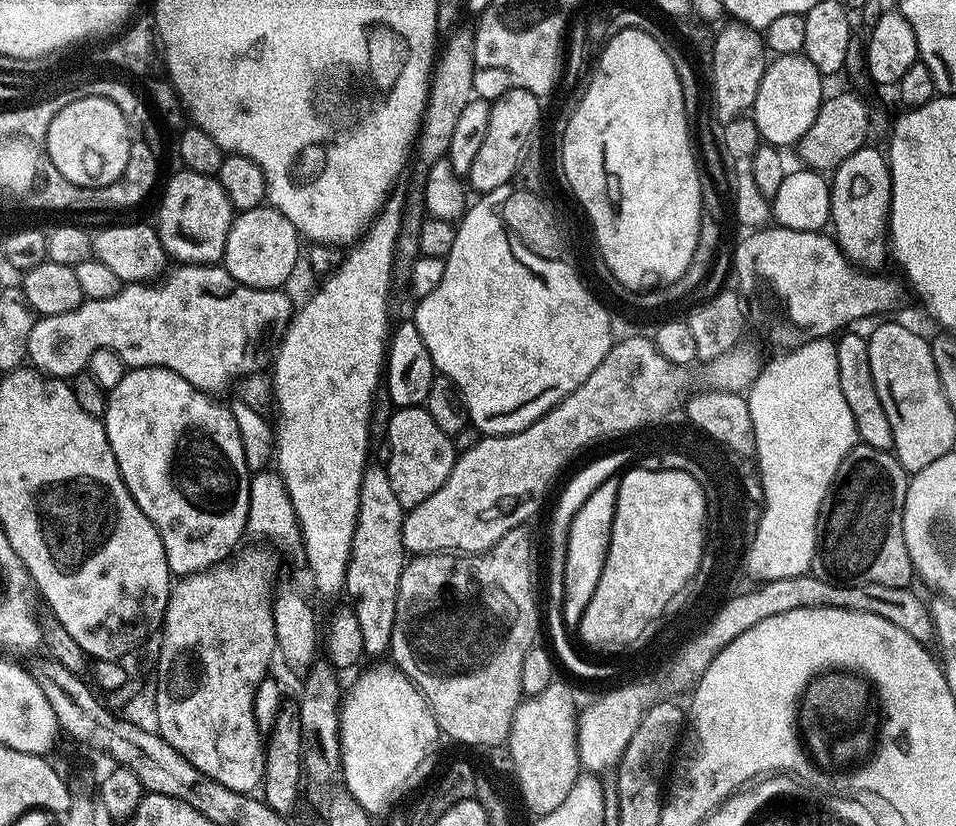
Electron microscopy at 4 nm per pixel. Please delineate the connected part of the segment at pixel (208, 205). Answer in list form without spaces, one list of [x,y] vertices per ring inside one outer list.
[[[179,170],[168,180],[160,200],[158,231],[167,255],[186,264],[216,264],[223,261],[226,238],[232,229],[234,209],[226,190],[215,176]]]

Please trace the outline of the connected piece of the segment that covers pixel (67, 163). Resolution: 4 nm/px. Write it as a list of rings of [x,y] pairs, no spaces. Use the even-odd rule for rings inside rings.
[[[98,97],[80,98],[70,103],[70,106],[58,110],[50,122],[47,141],[50,161],[61,171],[63,177],[78,187],[105,188],[130,167],[131,160],[128,159],[132,156],[132,140],[128,137],[128,124],[129,117],[124,116],[114,102]]]

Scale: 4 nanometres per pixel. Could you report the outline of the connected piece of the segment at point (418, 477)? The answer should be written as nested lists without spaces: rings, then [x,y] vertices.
[[[396,408],[388,420],[388,464],[386,471],[390,486],[405,510],[410,510],[430,494],[434,494],[450,478],[450,470],[456,464],[457,450],[453,437],[447,436],[434,418],[430,418],[427,408]]]

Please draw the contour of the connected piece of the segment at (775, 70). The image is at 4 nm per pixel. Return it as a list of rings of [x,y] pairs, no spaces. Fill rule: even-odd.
[[[803,54],[778,56],[765,67],[756,101],[750,109],[750,118],[760,131],[761,141],[777,146],[796,146],[810,130],[825,99],[826,87],[814,62],[810,62]]]

